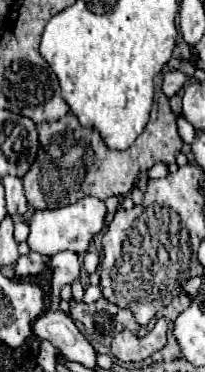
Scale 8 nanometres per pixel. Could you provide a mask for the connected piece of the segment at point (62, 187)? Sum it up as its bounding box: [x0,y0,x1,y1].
[22,73,182,209]

